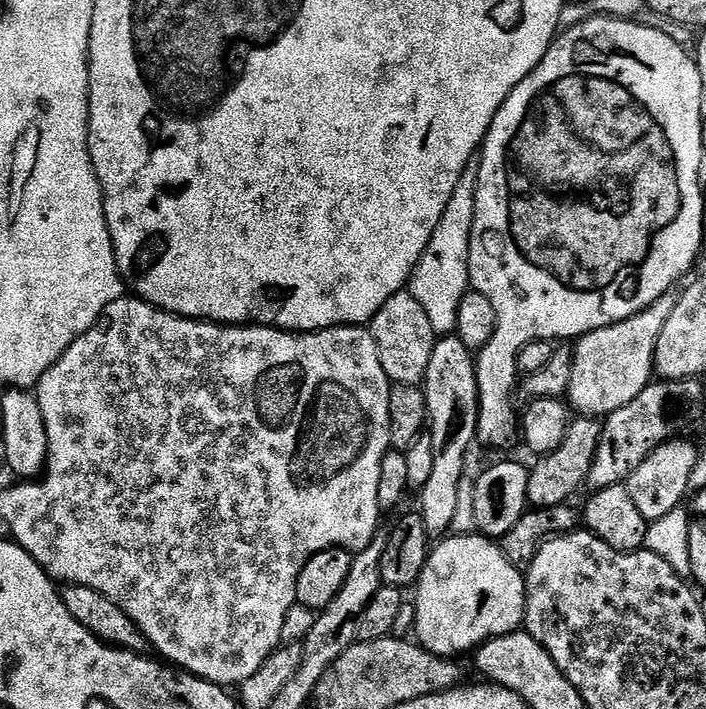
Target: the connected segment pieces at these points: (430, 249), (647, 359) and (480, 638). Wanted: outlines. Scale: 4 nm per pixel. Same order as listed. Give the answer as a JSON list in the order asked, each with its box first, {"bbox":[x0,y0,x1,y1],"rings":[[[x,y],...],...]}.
[{"bbox":[407,164,477,334],"rings":[[[467,164],[462,170],[462,178],[458,178],[458,186],[454,186],[454,194],[450,194],[450,202],[446,202],[442,222],[438,222],[438,230],[434,230],[434,238],[430,238],[408,282],[407,291],[420,303],[422,310],[426,310],[426,318],[430,318],[430,326],[434,326],[437,334],[455,333],[458,302],[462,302],[470,290],[470,234],[474,230],[477,182],[477,165]]]},{"bbox":[566,295,675,418],"rings":[[[675,295],[663,296],[637,316],[588,332],[575,341],[566,400],[575,411],[577,408],[580,416],[606,418],[614,410],[626,406],[626,402],[634,402],[644,387],[653,383],[652,363],[658,334],[662,334],[662,326],[666,326],[675,305]]]},{"bbox":[414,534,525,658],"rings":[[[452,534],[440,541],[442,542],[437,548],[435,545],[429,551],[426,566],[414,585],[414,636],[420,647],[436,656],[456,658],[459,657],[459,652],[471,653],[490,638],[517,631],[524,623],[525,573],[515,568],[506,558],[499,543],[489,540],[487,536]]]}]

